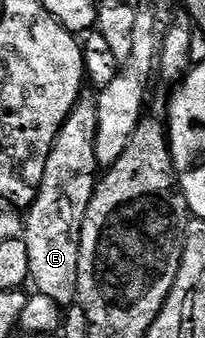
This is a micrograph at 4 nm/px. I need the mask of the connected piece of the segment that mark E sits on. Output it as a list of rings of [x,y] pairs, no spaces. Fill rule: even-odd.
[[[82,97],[74,105],[74,109],[70,113],[70,117],[66,117],[66,121],[62,125],[62,129],[58,133],[58,137],[54,141],[54,145],[50,149],[50,157],[46,161],[46,173],[42,173],[42,185],[36,191],[36,199],[32,206],[27,208],[26,218],[24,219],[23,241],[30,249],[30,279],[34,284],[35,290],[41,295],[50,297],[52,301],[57,303],[62,309],[67,309],[77,302],[80,290],[78,289],[78,257],[80,256],[80,238],[82,237],[82,225],[86,217],[86,209],[92,200],[92,194],[98,182],[98,164],[96,162],[96,142],[98,141],[98,109],[96,108],[96,100],[92,97]]]

